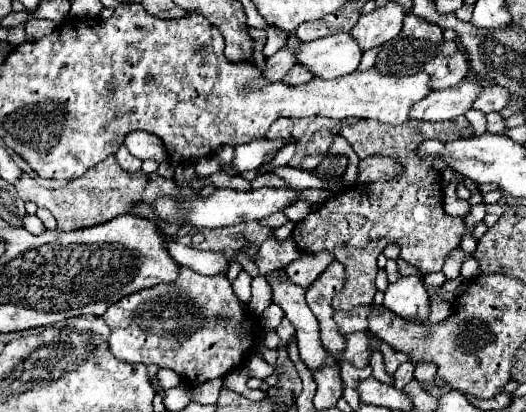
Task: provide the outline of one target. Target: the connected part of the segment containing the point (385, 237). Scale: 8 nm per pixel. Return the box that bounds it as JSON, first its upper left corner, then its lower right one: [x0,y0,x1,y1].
[293,120,463,310]

